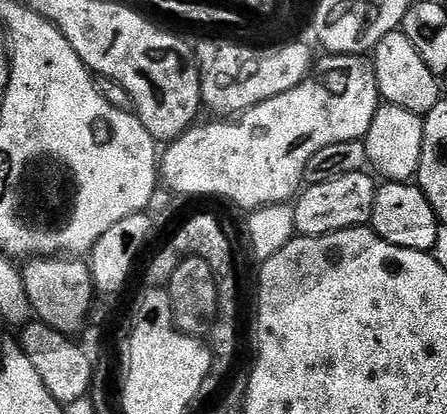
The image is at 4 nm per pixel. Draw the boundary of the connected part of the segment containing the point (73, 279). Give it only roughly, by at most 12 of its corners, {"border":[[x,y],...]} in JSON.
{"border":[[68,255],[22,269],[31,312],[59,333],[84,329],[92,270]]}

